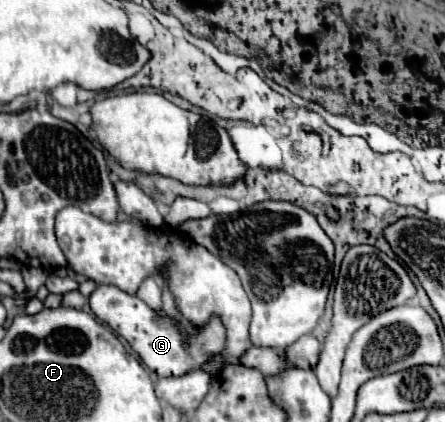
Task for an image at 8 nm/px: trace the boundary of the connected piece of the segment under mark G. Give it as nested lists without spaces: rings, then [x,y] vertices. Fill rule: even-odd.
[[[96,286],[94,292],[88,296],[90,302],[90,310],[102,320],[106,322],[116,334],[124,336],[128,340],[128,344],[132,346],[132,350],[136,350],[142,358],[142,362],[158,376],[182,376],[192,368],[200,368],[210,356],[220,354],[224,350],[224,342],[226,342],[226,334],[224,334],[224,326],[218,318],[212,318],[208,322],[208,326],[202,328],[202,334],[194,332],[188,322],[174,322],[170,318],[162,318],[158,320],[154,310],[148,308],[142,300],[138,300],[136,296],[130,296],[114,286]],[[180,328],[188,330],[188,342],[190,342],[190,350],[184,348],[184,340],[182,334],[178,332]]]

